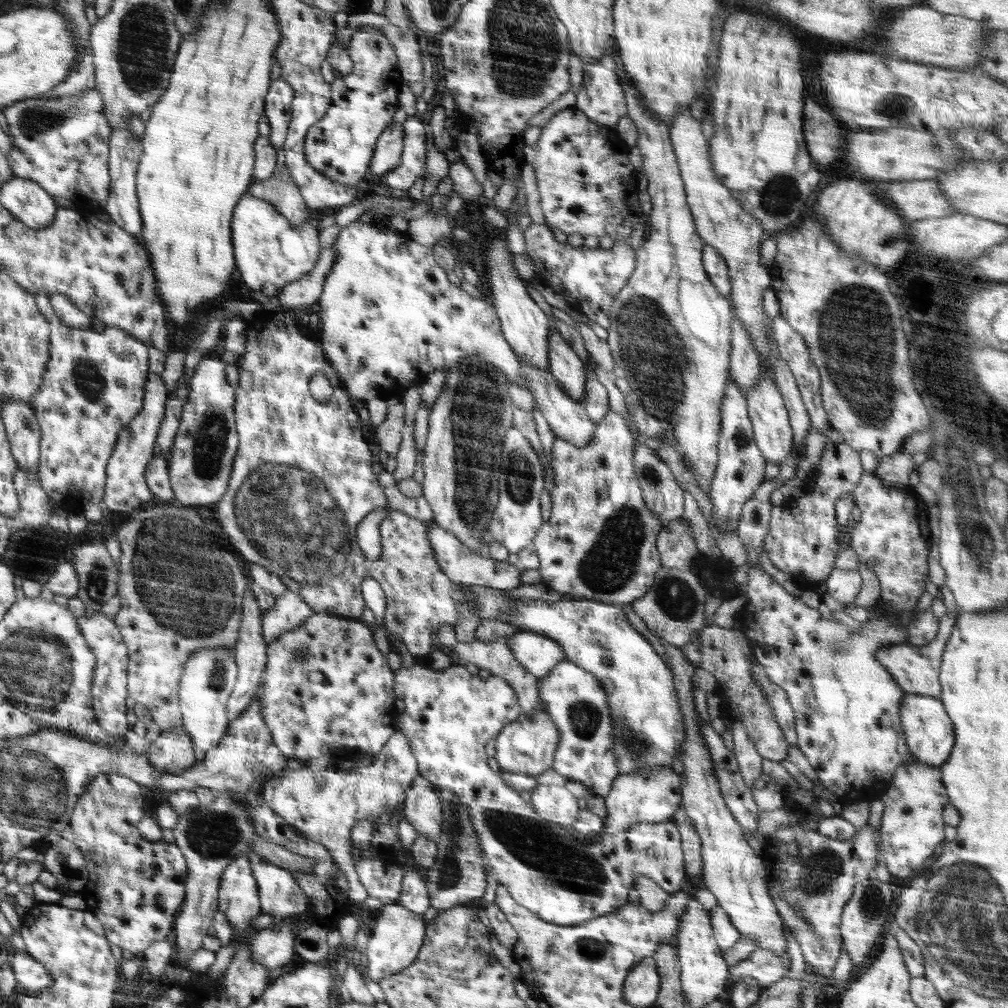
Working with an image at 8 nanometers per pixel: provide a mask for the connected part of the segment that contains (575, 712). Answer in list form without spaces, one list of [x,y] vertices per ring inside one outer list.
[[[564,659],[550,670],[548,676],[538,680],[538,702],[540,707],[546,707],[560,732],[560,743],[551,768],[567,780],[579,781],[588,791],[608,797],[619,776],[619,767],[614,754],[614,720],[608,709],[606,691],[599,687],[596,676]]]

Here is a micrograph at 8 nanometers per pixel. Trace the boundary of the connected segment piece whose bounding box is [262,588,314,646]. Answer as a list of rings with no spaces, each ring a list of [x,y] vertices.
[[[287,588],[262,616],[264,643],[268,646],[270,641],[280,637],[280,633],[308,626],[313,614],[314,609],[308,605],[308,601],[304,601],[302,595]]]

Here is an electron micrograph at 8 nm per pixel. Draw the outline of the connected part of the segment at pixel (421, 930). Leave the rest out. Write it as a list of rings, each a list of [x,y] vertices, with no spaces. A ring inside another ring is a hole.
[[[398,902],[383,905],[372,927],[372,933],[370,933],[364,952],[368,958],[366,980],[378,982],[382,977],[396,974],[412,964],[420,947],[424,944],[426,925],[423,914],[410,911]]]

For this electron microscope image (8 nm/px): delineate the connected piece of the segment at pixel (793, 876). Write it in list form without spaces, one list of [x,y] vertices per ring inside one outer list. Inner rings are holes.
[[[866,824],[860,831],[856,831],[849,840],[838,841],[826,837],[813,829],[804,829],[802,825],[784,825],[774,831],[774,835],[768,839],[765,852],[762,855],[765,865],[769,870],[770,891],[777,900],[777,910],[783,920],[783,926],[790,929],[797,940],[807,970],[816,973],[828,983],[831,980],[832,970],[840,955],[842,948],[842,935],[840,934],[840,922],[844,905],[853,895],[854,887],[873,875],[873,871],[881,862],[878,847],[876,847],[876,834],[879,830]]]

